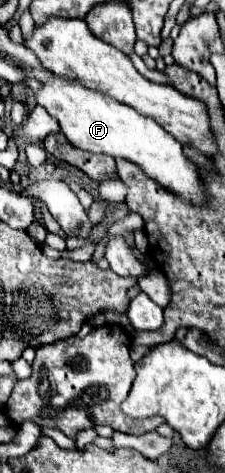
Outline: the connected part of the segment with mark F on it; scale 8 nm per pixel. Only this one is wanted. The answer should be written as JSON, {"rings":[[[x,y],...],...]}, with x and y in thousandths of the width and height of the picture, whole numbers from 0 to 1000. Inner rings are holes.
{"rings":[[[236,159],[182,188],[156,197],[164,218],[209,230],[227,247],[262,256],[271,281],[333,307],[342,315],[404,323],[467,323],[493,332],[547,332],[636,357],[653,374],[698,383],[742,404],[778,408],[813,425],[840,429],[920,429],[920,404],[876,353],[822,336],[813,307],[760,290],[724,268],[707,268],[662,247],[636,247],[591,226],[547,222],[440,192],[378,188],[342,171],[307,171],[289,163]]]}

